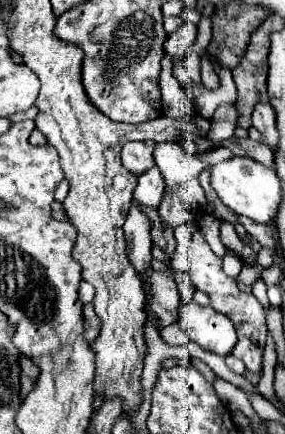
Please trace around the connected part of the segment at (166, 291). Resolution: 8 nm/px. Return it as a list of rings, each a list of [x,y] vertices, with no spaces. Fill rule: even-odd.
[[[152,266],[148,268],[148,282],[152,288],[150,312],[156,318],[156,328],[170,326],[178,320],[180,292],[174,282],[172,272],[156,272]]]

